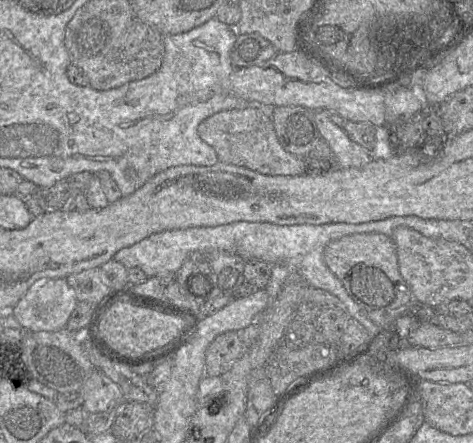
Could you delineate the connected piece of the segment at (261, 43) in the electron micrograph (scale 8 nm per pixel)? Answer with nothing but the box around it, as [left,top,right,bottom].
[230,33,278,68]

